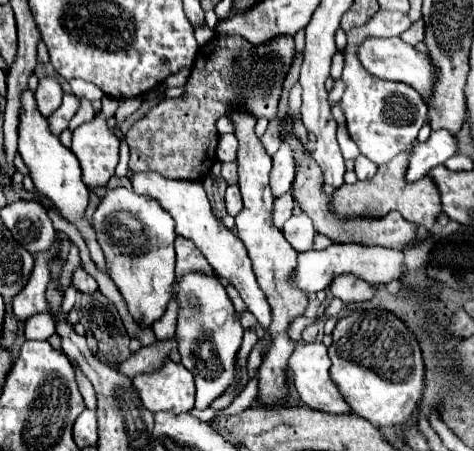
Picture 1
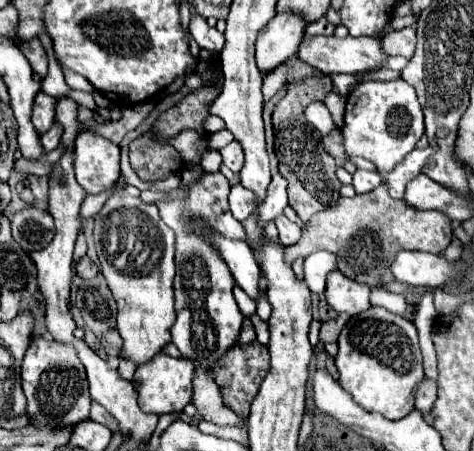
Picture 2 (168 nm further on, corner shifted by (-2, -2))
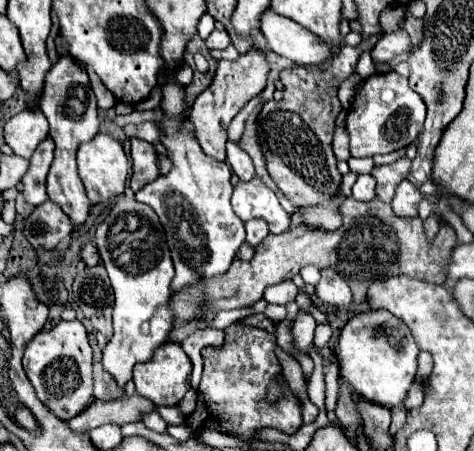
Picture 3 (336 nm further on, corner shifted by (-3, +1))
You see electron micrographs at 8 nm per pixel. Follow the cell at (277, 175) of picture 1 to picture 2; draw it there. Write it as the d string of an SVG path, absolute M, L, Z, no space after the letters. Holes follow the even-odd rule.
M275 173L267 191L267 197L263 201L263 207L259 207L259 219L263 227L273 221L277 215L283 213L287 207L287 179L283 179L281 173Z

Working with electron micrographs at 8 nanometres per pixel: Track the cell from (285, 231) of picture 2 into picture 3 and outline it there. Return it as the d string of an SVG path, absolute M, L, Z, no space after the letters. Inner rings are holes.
M260 180L238 182L232 194L232 208L240 220L262 218L272 226L272 234L282 234L290 228L290 216L280 206L276 194Z

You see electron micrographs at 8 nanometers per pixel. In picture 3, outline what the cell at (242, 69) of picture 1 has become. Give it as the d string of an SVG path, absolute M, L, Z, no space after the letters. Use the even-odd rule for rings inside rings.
M132 138L130 142L132 142L132 182L130 182L130 188L134 192L138 192L148 182L152 182L156 176L160 176L160 172L156 168L156 150L152 148L152 144L148 144L140 138Z

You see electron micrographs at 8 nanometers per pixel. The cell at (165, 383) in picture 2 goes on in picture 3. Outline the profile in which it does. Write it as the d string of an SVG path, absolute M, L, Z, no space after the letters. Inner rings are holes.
M166 342L164 346L156 348L156 354L148 362L140 362L134 366L136 392L152 400L156 406L176 406L182 400L182 396L190 390L190 374L192 362L182 350L182 346L178 342Z

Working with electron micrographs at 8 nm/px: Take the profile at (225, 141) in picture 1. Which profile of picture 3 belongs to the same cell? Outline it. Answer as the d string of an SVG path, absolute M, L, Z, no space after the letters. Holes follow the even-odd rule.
M228 142L228 144L226 144L226 150L228 150L228 158L226 158L226 160L228 160L232 172L234 172L242 182L252 180L252 178L256 176L256 172L254 172L254 164L252 164L250 156L248 156L238 144L234 144L234 142Z

